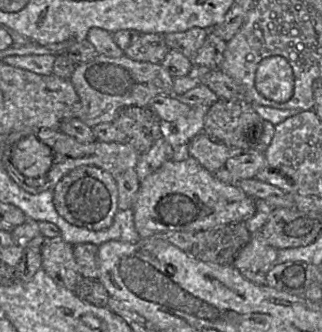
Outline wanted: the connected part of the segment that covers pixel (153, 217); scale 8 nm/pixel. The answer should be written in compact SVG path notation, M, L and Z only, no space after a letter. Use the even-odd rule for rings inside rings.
M191 157L179 162L168 160L140 181L131 208L135 229L142 239L161 232L198 232L244 222L255 209L254 198L236 185L218 180Z

